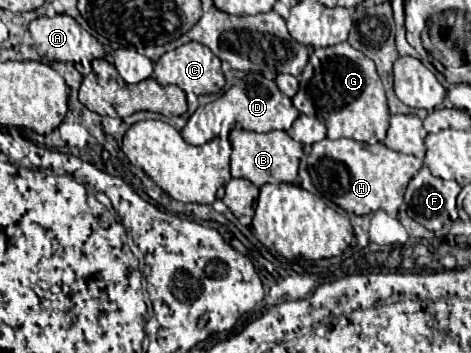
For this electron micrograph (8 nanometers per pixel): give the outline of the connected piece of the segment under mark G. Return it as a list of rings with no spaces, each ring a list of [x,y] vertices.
[[[340,42],[334,44],[330,48],[316,48],[310,56],[308,68],[312,68],[312,74],[302,74],[298,78],[300,88],[296,92],[296,96],[292,98],[294,106],[300,112],[308,112],[308,104],[314,106],[314,114],[316,118],[322,118],[322,122],[328,128],[328,138],[330,140],[338,140],[338,138],[352,138],[358,142],[368,142],[368,144],[376,144],[382,142],[388,130],[388,122],[390,122],[390,112],[388,112],[388,104],[386,104],[386,96],[384,96],[384,86],[380,82],[380,76],[376,72],[374,62],[364,56],[360,50],[354,50],[348,42]]]

